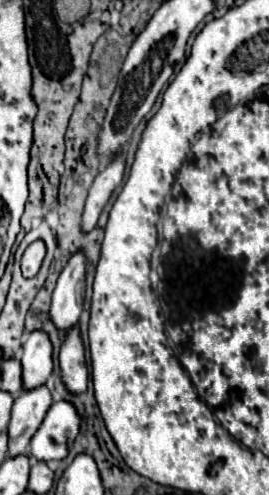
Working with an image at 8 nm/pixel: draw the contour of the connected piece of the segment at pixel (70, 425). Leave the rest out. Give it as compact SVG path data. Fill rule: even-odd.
M55 402L35 436L31 438L31 456L43 462L49 460L63 460L81 430L81 416L77 408L67 402Z

